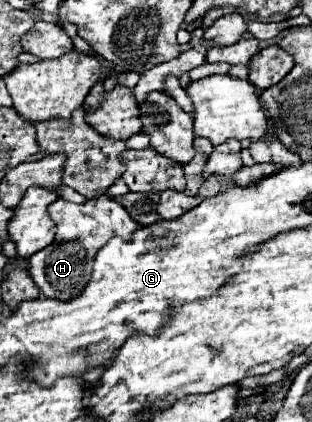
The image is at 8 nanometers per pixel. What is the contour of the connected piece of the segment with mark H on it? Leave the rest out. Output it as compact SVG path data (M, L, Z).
M109 196L93 198L83 206L57 200L49 206L49 216L57 224L57 236L51 246L29 258L29 274L33 282L39 286L45 298L55 300L73 300L83 292L87 282L91 280L91 268L95 254L107 244L113 236L123 236L131 240L133 232L139 228L137 222L127 214L127 210Z

